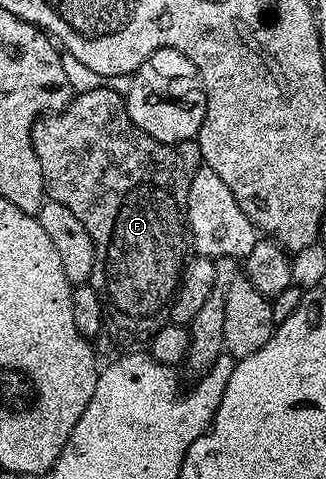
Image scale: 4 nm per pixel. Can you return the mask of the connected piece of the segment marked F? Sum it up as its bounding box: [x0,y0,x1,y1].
[31,88,201,350]

